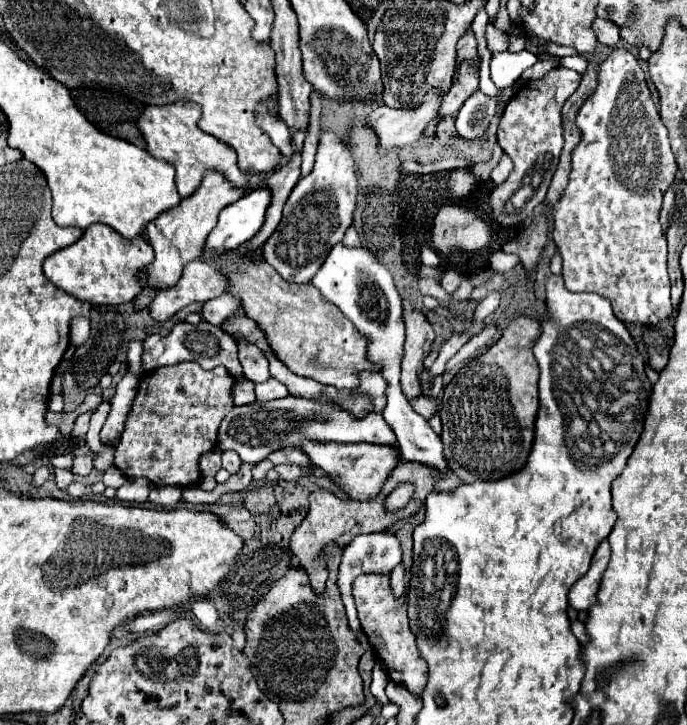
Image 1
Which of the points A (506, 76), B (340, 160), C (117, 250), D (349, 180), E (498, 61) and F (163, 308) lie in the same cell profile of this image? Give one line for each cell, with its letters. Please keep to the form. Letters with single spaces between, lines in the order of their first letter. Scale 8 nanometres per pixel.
A E
B D
C
F

